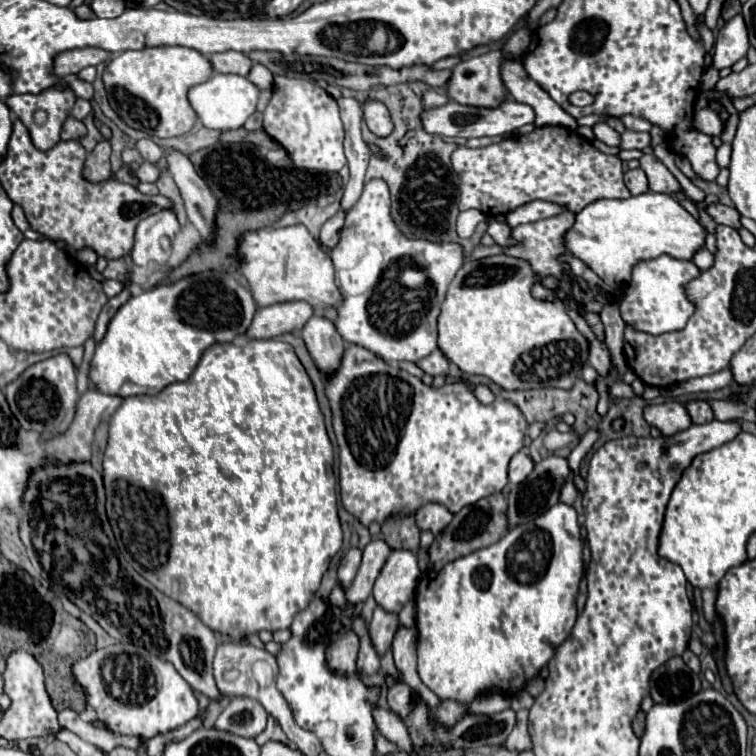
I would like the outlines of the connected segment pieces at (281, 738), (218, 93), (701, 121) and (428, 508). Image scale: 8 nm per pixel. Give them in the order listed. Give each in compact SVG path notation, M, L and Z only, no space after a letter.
M269 718L267 728L265 728L259 736L255 736L255 742L257 742L259 746L263 746L263 744L269 742L269 740L277 740L277 742L281 742L281 744L289 744L289 738L285 736L285 732L281 730L281 726L279 726L273 718Z
M215 72L207 82L197 84L189 90L189 104L195 110L199 122L211 130L237 130L257 108L259 90L243 76L237 74L219 74Z
M703 108L703 110L695 112L693 126L699 132L705 132L705 134L709 134L709 136L715 138L715 136L719 136L723 132L723 118L713 108Z
M431 502L431 504L421 506L417 510L415 518L417 518L417 526L421 530L431 530L433 534L439 534L453 520L453 514L445 506Z

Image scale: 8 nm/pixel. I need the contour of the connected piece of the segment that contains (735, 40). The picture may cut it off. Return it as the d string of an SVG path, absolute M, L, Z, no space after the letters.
M739 12L731 20L727 20L725 26L717 34L713 68L721 70L727 66L733 66L739 58L743 58L747 54L747 48L749 48L747 28L743 22L743 14Z

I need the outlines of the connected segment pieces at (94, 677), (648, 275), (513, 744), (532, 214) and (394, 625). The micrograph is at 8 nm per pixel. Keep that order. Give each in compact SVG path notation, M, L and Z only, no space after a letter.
M115 644L95 650L73 666L77 682L87 692L87 704L95 708L111 732L153 738L185 726L199 716L199 704L191 686L179 676L173 664L153 656L141 646Z
M659 256L653 260L641 260L633 266L633 276L625 288L625 294L619 304L621 318L627 326L647 332L651 336L661 336L667 332L677 332L685 328L695 308L685 292L685 284L695 280L701 270L687 260L675 260L671 256Z
M527 710L517 712L517 724L515 724L513 732L507 738L505 748L515 750L515 752L531 748L531 738L529 738L529 732L527 732Z
M535 200L535 202L529 202L529 204L523 204L511 212L505 214L507 218L507 224L511 228L519 226L519 224L527 224L527 222L537 222L537 220L543 220L543 218L549 218L549 216L555 216L563 212L561 206L557 204L551 204L551 202L543 202L543 200Z
M377 606L373 612L373 618L369 622L369 632L371 632L373 646L377 648L377 652L381 656L387 652L387 648L391 648L391 642L393 642L397 630L399 630L397 614L387 612L381 606Z

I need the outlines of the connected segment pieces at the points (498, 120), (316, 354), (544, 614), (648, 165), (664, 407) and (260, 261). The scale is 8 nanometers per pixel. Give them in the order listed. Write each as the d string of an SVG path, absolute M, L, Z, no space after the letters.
M513 98L503 100L495 108L477 108L477 106L463 106L457 102L449 102L439 108L431 108L421 114L423 128L431 134L441 136L461 136L461 138L475 138L475 136L503 136L509 134L525 124L531 124L535 120L535 112L531 106L515 102Z
M321 314L309 318L309 322L303 328L303 340L311 358L323 374L331 374L339 368L345 342L329 318Z
M555 504L549 512L541 514L537 520L529 522L529 524L519 524L517 528L511 528L497 544L471 552L469 556L457 558L455 562L447 564L437 578L433 578L429 584L427 580L421 582L421 586L417 588L417 596L415 596L415 604L417 604L417 658L419 658L419 678L423 680L423 684L433 690L441 700L455 700L461 704L471 702L475 696L479 696L485 690L491 688L499 688L501 692L505 692L507 696L513 696L517 692L521 692L525 688L525 684L535 678L543 666L547 666L547 662L553 658L553 652L557 648L557 644L563 644L569 638L569 632L573 630L573 624L577 620L577 608L575 600L579 591L579 582L583 578L583 542L581 542L581 530L579 530L579 522L577 522L577 512L573 510L573 506L567 504Z
M643 154L641 156L641 170L647 174L649 188L653 192L665 192L665 194L675 194L679 192L679 182L677 178L665 168L661 160L657 160L653 154Z
M665 402L659 406L647 406L645 420L651 426L659 428L663 432L663 436L673 436L693 424L687 408L679 402Z
M301 224L247 232L239 244L239 254L245 256L241 270L259 306L305 300L315 310L325 310L329 306L337 308L337 304L341 304L341 292L333 280L331 258Z

